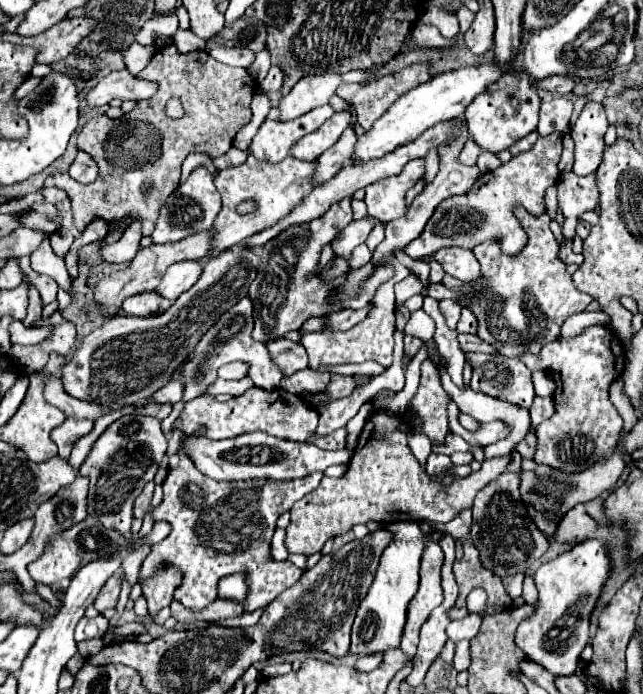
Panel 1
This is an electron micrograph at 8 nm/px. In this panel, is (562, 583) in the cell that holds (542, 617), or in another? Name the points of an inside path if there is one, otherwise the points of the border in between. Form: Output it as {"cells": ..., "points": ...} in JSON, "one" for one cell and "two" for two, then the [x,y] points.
{"cells":"one","points":[[559,607]]}

